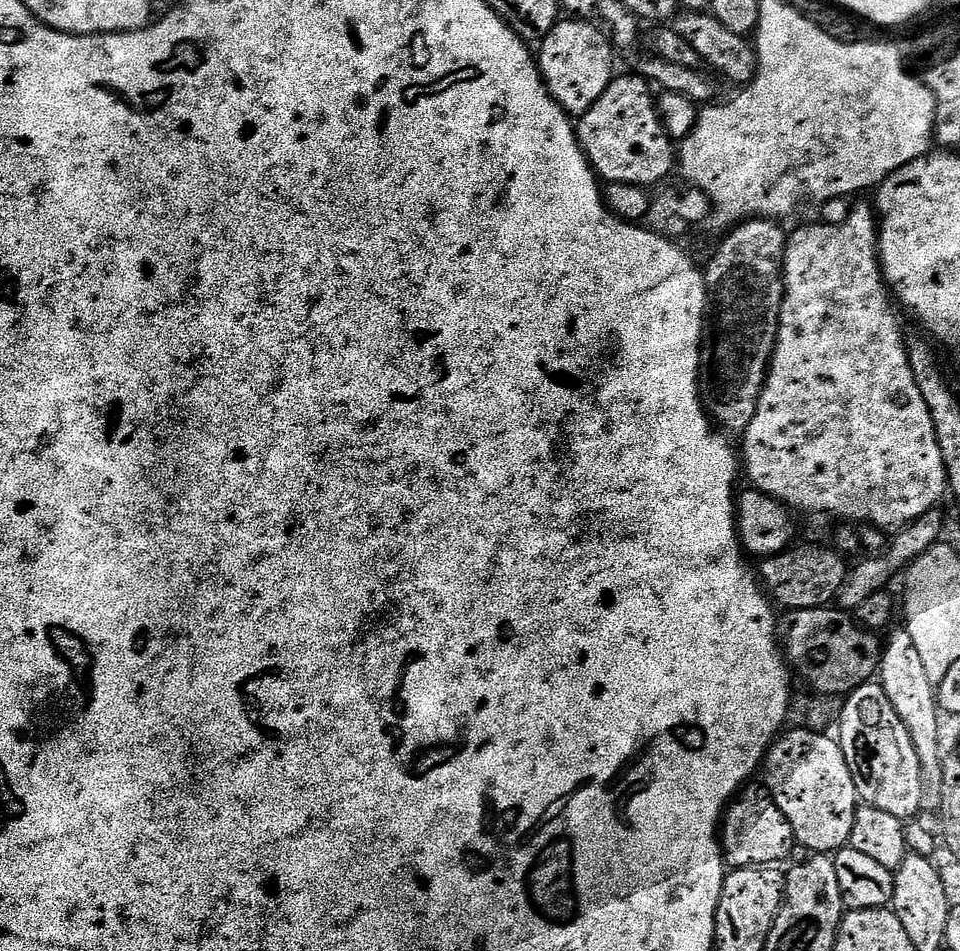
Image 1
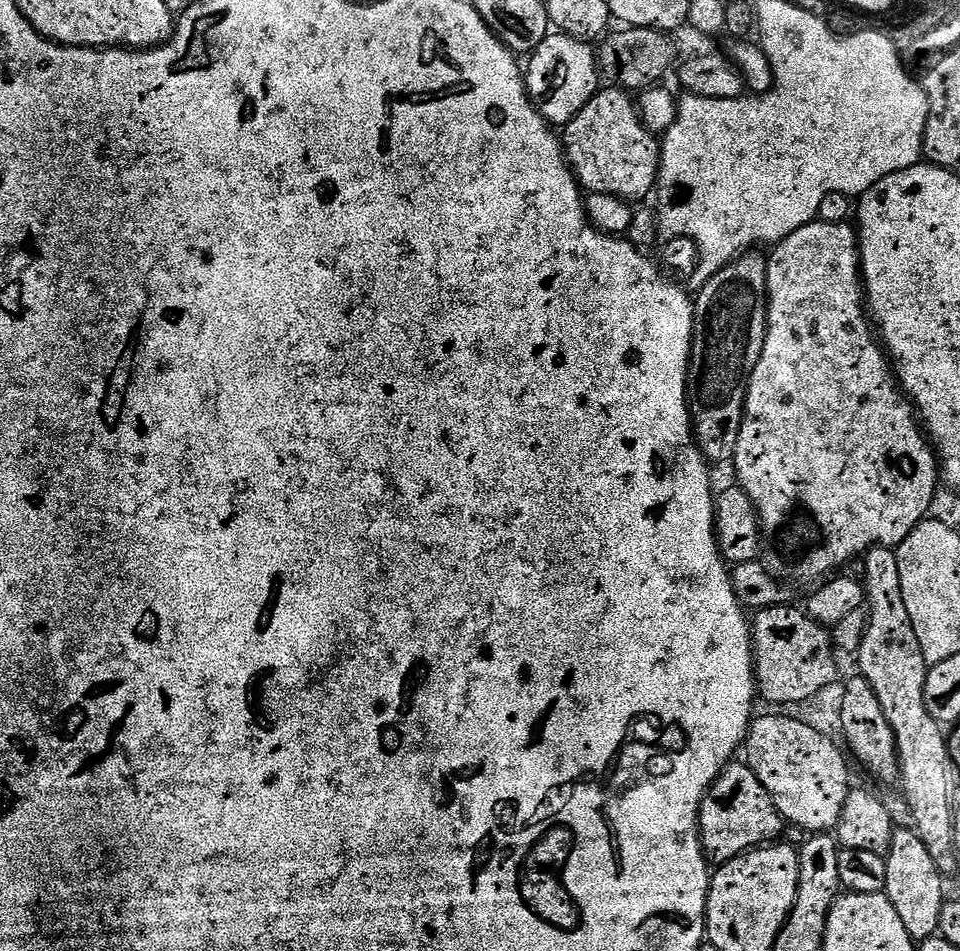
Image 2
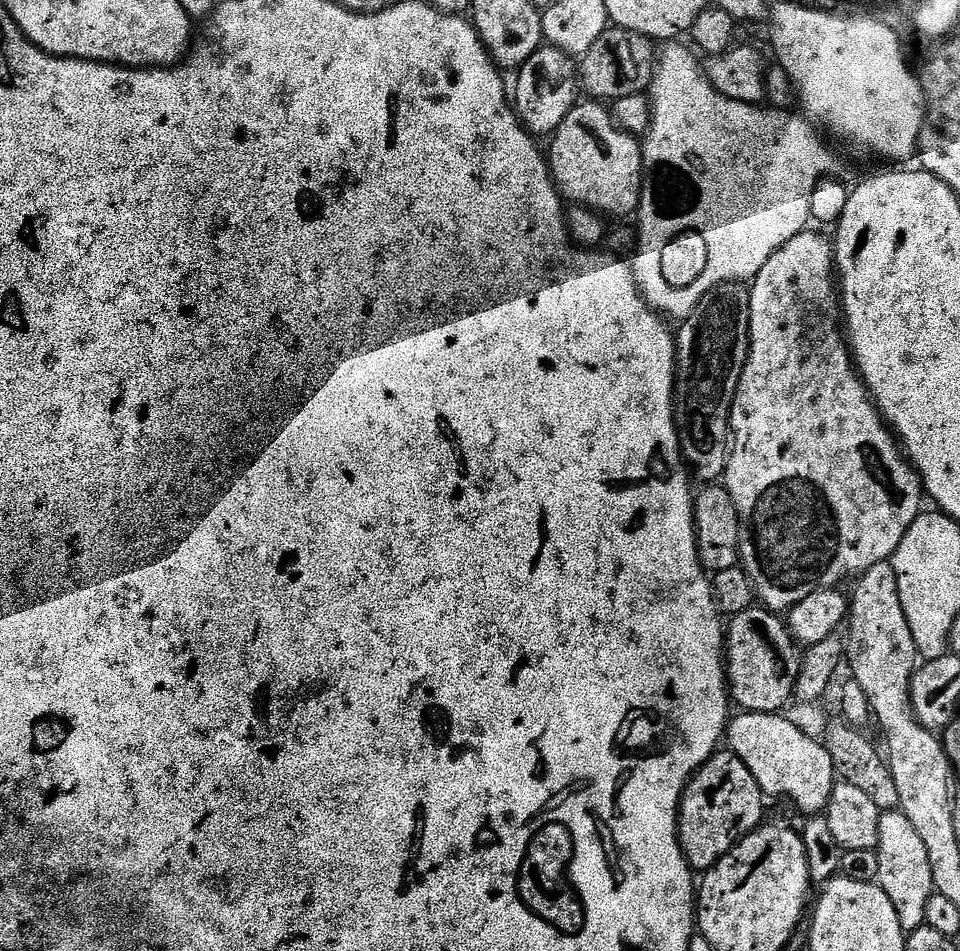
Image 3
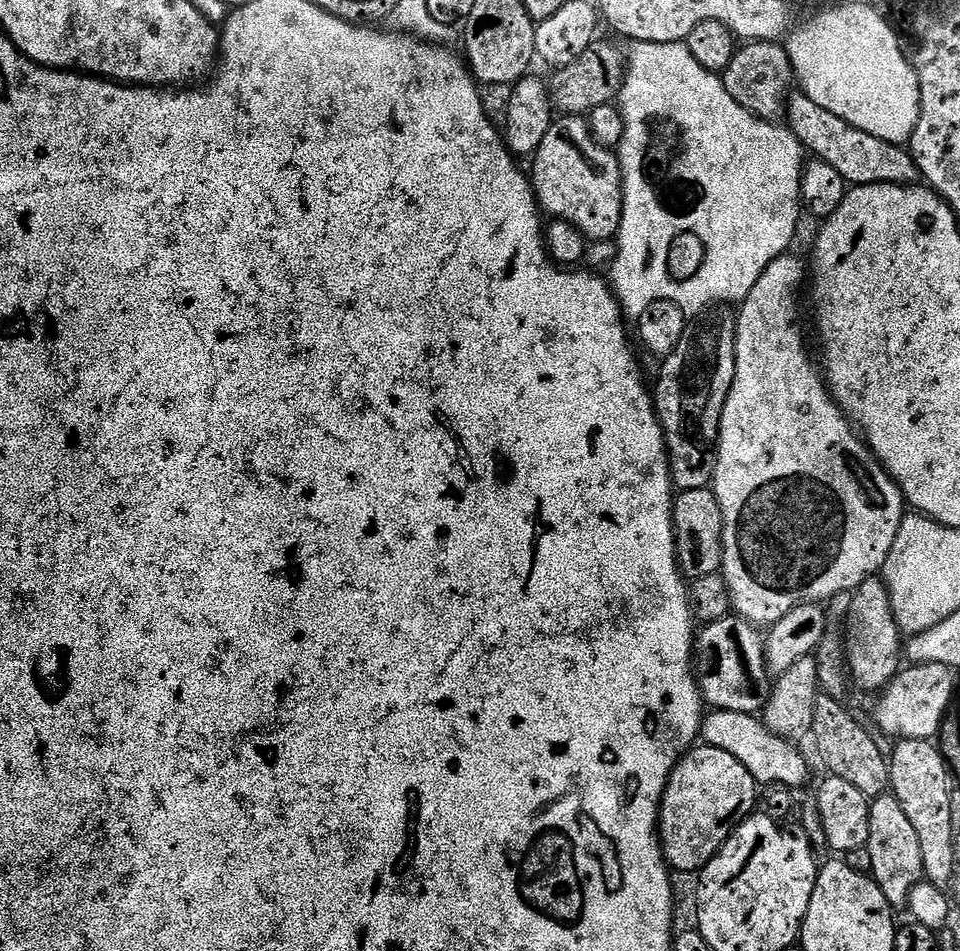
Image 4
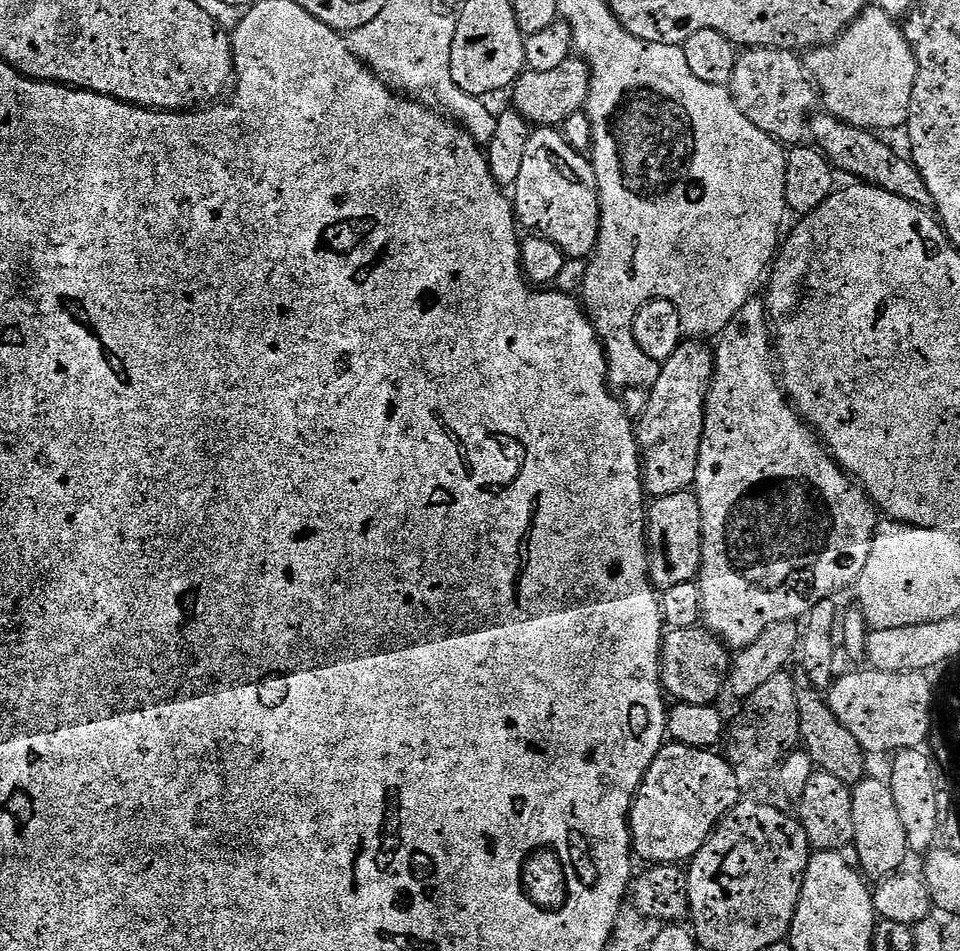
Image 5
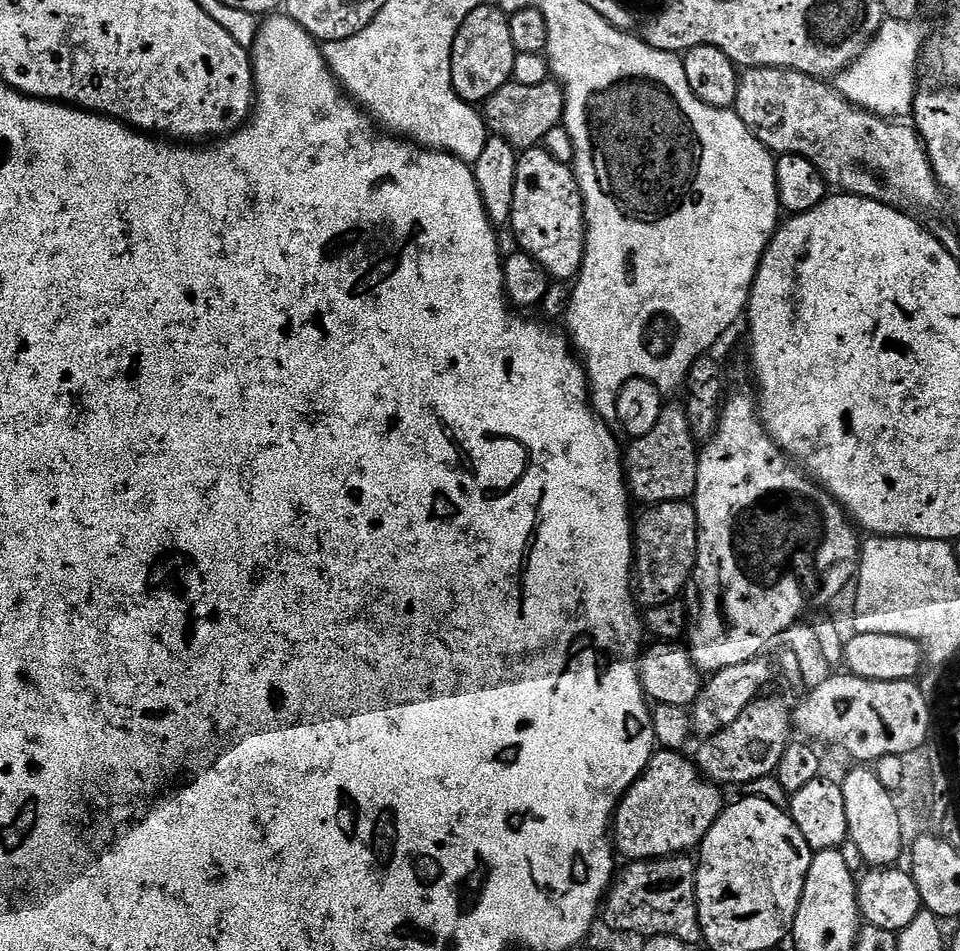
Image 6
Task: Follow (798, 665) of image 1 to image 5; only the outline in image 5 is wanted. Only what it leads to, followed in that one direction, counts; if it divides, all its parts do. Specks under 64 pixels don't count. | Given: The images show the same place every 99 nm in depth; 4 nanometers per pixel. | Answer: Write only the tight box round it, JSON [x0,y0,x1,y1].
[660,627,730,705]

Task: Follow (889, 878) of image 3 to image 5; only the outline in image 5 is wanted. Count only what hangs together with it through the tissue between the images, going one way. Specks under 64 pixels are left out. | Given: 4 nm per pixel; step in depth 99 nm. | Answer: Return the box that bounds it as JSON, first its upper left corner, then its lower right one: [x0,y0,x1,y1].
[852,778,910,878]

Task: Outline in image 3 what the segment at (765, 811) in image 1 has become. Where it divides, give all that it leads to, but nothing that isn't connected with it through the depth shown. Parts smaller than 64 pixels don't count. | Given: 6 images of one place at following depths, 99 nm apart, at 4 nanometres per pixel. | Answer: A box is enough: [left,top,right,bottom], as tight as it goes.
[678,750,766,874]

